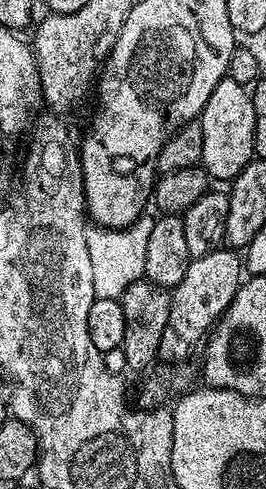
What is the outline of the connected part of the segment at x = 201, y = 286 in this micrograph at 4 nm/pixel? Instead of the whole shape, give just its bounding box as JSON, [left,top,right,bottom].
[159,247,242,363]

